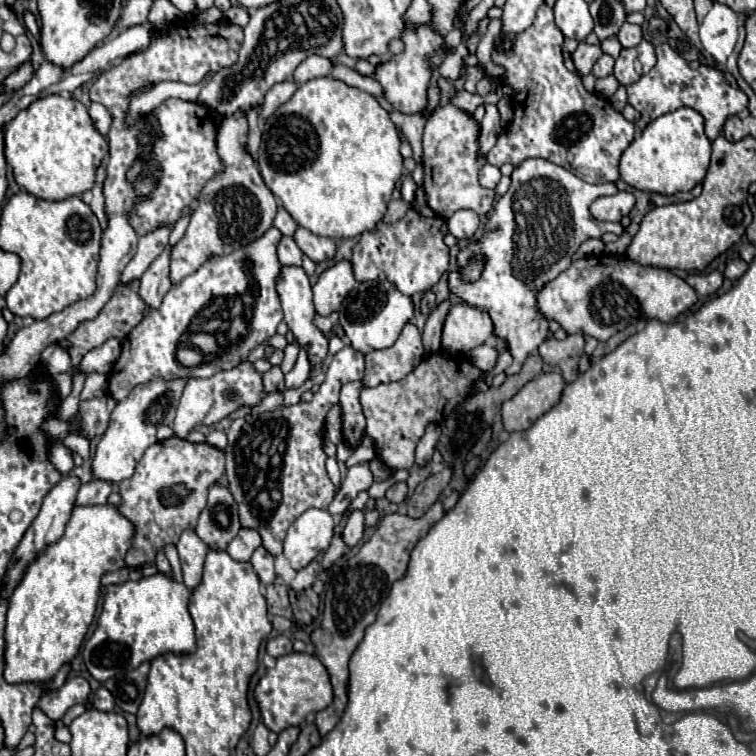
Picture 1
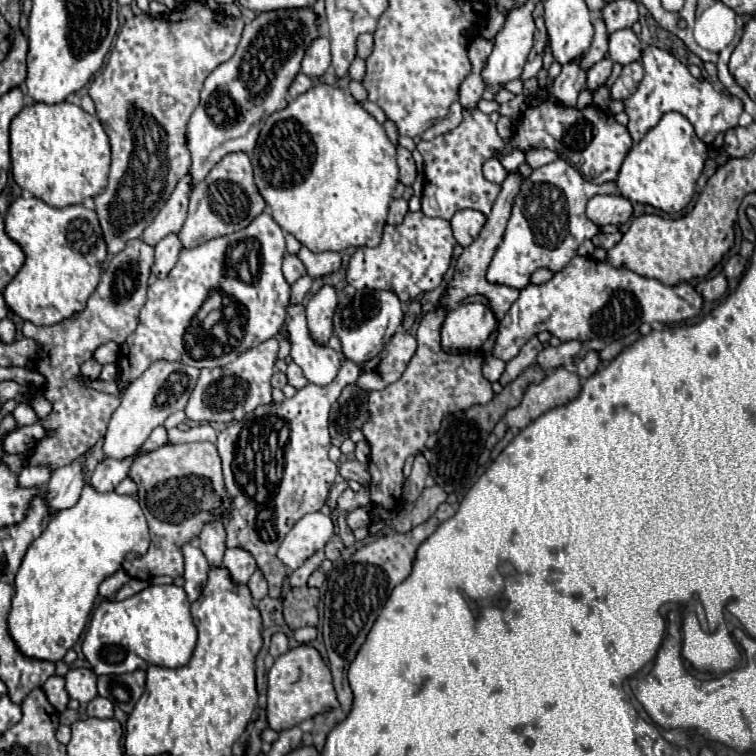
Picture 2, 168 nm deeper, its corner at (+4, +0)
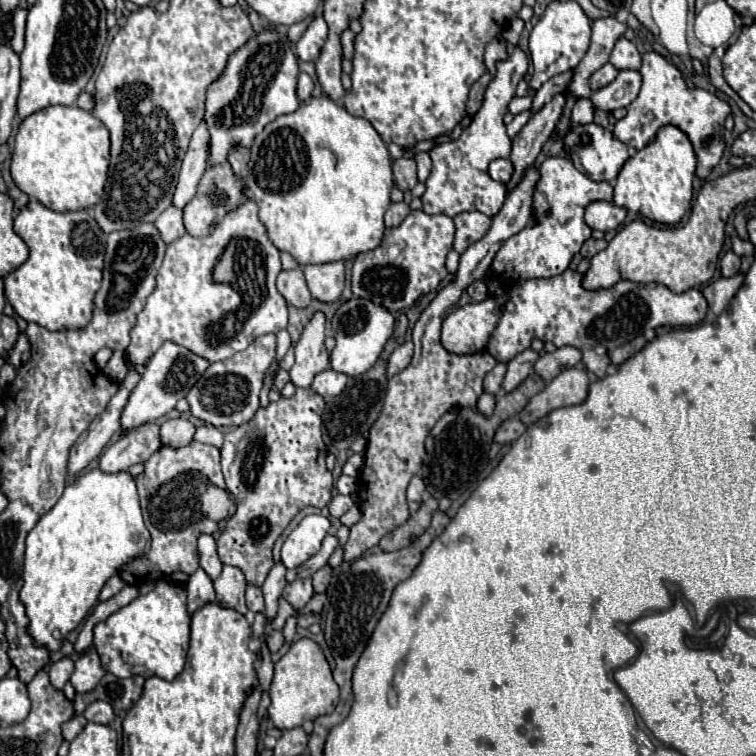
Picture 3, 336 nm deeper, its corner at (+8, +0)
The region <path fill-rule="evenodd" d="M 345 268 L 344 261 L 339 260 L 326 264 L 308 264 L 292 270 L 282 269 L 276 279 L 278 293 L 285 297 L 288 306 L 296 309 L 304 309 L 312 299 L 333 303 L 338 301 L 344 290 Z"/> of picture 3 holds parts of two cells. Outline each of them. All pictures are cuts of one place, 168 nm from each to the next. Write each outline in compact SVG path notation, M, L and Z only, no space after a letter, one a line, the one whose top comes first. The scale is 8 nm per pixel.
M344 261L326 264L308 264L302 267L312 299L333 303L340 298L345 287Z
M302 267L292 270L282 269L279 275L277 275L276 286L278 293L285 297L287 305L290 307L304 309L312 300Z

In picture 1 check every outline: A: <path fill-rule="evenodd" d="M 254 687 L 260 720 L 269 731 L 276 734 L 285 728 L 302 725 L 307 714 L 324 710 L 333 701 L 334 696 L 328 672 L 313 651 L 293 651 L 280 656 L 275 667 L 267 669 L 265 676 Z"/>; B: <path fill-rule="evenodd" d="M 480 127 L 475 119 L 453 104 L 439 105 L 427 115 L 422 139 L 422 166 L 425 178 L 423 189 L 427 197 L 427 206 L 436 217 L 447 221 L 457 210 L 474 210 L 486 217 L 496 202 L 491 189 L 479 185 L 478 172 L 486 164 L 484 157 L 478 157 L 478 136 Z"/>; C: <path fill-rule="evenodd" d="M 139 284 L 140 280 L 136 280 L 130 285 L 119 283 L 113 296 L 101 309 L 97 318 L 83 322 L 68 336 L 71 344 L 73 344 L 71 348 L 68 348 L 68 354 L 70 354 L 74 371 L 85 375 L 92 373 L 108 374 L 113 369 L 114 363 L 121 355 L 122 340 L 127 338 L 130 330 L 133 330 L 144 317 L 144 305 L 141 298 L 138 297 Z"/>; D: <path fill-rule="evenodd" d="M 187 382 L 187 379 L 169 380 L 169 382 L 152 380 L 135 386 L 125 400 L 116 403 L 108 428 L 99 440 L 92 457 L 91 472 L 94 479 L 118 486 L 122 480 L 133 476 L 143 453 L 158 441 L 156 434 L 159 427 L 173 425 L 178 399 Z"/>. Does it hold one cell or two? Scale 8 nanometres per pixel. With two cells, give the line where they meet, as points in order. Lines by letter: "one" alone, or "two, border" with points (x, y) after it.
A: one
B: one
C: two, border (121, 340), (117, 337), (109, 337), (90, 349), (73, 366)
D: one

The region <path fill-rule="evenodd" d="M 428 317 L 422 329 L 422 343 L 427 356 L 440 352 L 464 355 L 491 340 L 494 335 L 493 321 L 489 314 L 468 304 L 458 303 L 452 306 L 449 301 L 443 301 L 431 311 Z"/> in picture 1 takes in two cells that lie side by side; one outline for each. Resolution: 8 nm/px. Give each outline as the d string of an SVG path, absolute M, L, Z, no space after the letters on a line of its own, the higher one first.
M443 301L428 315L427 323L422 329L422 343L427 356L442 352L442 331L449 310L450 302Z
M453 304L443 325L442 352L464 355L491 340L493 335L493 321L487 312L468 304Z

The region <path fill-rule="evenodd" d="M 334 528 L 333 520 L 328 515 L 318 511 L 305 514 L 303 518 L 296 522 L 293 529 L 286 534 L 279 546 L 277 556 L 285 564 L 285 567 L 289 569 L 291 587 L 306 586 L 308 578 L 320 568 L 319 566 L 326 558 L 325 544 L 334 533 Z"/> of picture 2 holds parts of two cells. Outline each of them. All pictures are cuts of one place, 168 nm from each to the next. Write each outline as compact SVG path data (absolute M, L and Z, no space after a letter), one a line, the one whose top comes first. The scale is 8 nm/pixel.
M321 511L305 514L286 534L277 552L278 559L289 572L296 570L318 550L325 549L334 528L333 520Z
M318 550L311 558L302 564L301 567L296 568L296 570L290 572L290 586L291 587L301 587L306 586L308 578L320 568L323 560L325 560L325 551Z

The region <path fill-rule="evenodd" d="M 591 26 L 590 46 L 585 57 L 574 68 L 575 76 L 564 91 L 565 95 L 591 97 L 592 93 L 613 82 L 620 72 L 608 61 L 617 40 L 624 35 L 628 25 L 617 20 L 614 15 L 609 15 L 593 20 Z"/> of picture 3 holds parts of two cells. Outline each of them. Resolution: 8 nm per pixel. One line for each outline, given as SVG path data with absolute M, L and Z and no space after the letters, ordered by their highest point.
M614 15L606 18L598 18L591 23L592 35L590 46L575 69L573 82L568 86L565 95L573 95L578 98L591 97L589 89L589 77L595 70L608 63L613 48L624 35L628 25L620 22Z
M605 63L604 66L595 70L589 77L589 89L594 93L597 92L597 90L608 86L610 82L615 80L617 73L619 72L620 70L617 70L613 64Z

